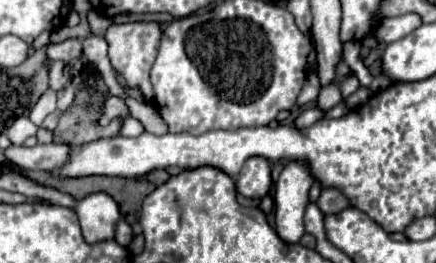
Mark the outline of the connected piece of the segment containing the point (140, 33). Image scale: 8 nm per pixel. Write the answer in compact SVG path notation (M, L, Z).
M111 23L111 27L105 33L105 39L109 43L109 59L115 71L121 73L125 85L129 87L141 87L143 95L153 101L153 89L149 83L149 71L155 61L157 49L159 49L159 37L161 29L157 23Z

